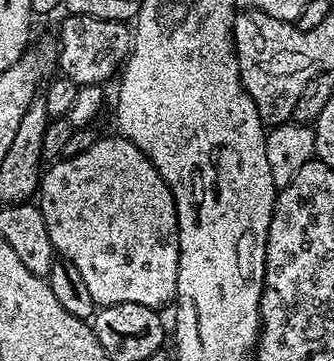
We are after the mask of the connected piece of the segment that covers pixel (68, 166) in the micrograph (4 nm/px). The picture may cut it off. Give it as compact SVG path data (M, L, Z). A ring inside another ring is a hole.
M118 134L111 140L98 138L88 150L53 161L43 171L36 203L44 214L55 253L80 270L95 305L136 302L162 310L177 297L178 219L172 190L160 178L156 166L152 166L150 159L131 140Z

